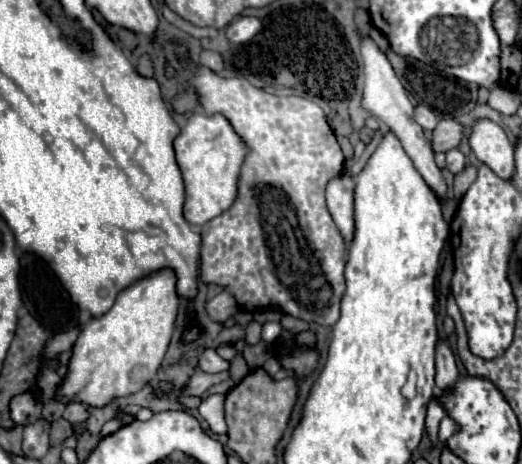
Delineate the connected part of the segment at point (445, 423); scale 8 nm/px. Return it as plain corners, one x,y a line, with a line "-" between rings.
444,417
444,419
442,419
442,423
440,423
438,437
440,437
440,441
446,441
446,439
450,439
450,435
454,435
454,433
458,433
458,431
460,431
460,425
458,425
458,423
454,423
454,419

